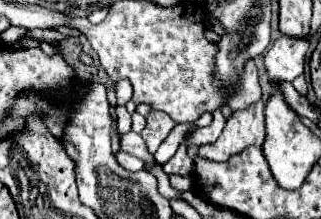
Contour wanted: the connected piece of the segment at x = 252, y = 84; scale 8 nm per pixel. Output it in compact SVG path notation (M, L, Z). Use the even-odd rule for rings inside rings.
M247 61L245 69L243 69L243 93L239 93L239 97L231 97L231 101L227 101L227 105L237 111L237 109L247 109L253 103L257 103L261 99L261 87L257 81L257 67L253 61Z

